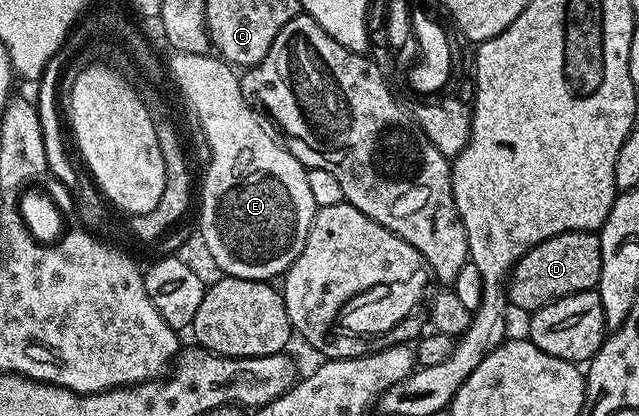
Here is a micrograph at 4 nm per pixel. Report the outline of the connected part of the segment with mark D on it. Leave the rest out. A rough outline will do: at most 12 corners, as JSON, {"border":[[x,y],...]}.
{"border":[[598,232],[553,235],[529,250],[507,282],[526,311],[594,290]]}

